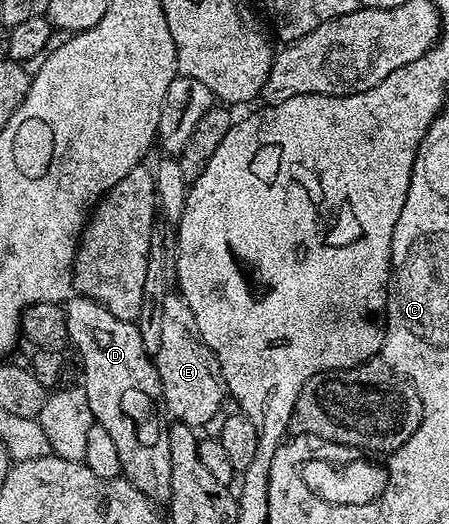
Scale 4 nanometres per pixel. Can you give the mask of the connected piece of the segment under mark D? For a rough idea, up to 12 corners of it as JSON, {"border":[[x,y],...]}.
{"border":[[65,305],[94,422],[124,480],[171,495],[167,410],[132,321]]}

